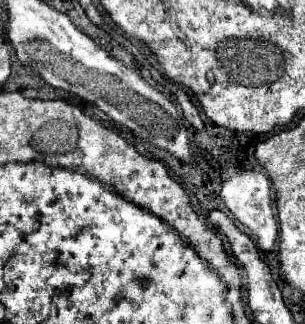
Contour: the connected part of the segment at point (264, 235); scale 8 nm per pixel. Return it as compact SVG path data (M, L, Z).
M244 169L230 179L224 181L224 187L220 191L220 199L224 201L226 209L244 225L250 229L250 233L256 237L256 245L260 251L270 251L274 247L274 241L278 237L278 225L272 215L272 199L270 199L270 179L264 171L258 169Z

